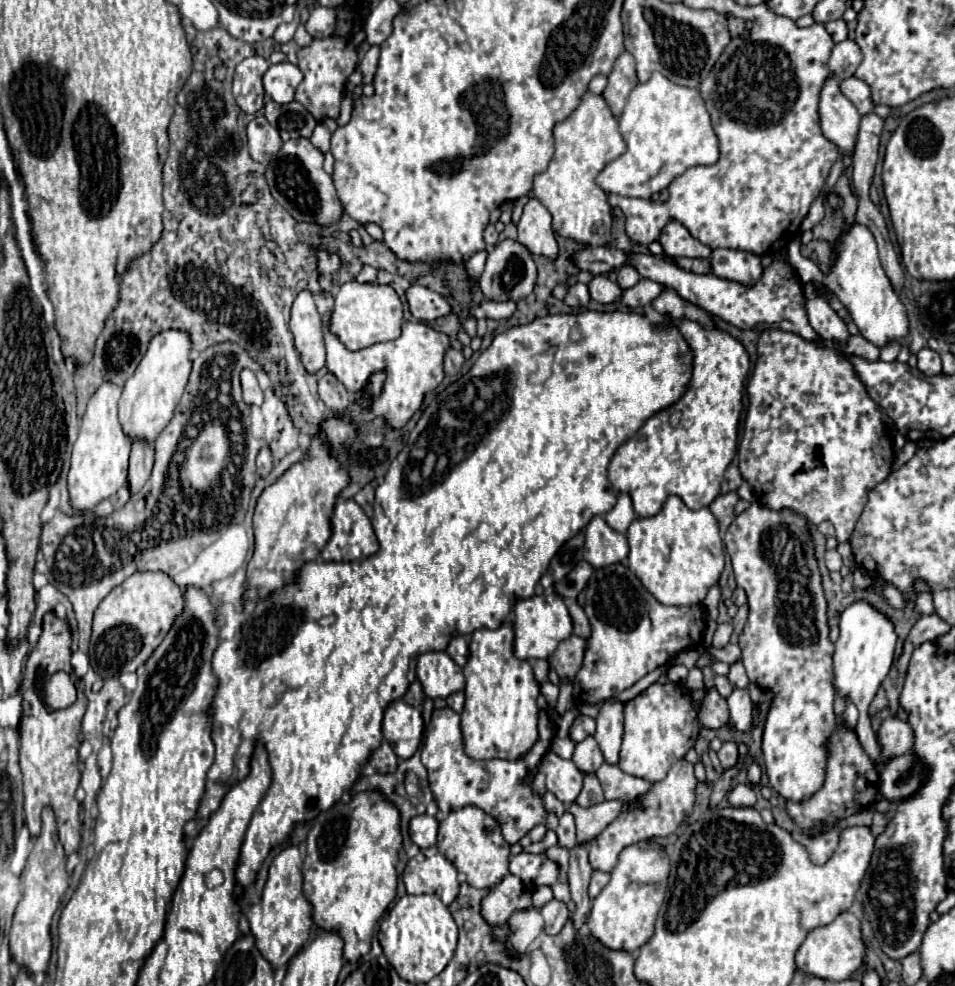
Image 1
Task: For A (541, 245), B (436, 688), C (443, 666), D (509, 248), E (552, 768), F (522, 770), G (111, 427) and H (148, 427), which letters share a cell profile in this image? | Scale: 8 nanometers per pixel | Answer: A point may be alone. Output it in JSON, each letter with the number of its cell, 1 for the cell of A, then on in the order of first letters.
{"A":1,"B":2,"C":2,"D":3,"E":4,"F":5,"G":6,"H":7}

